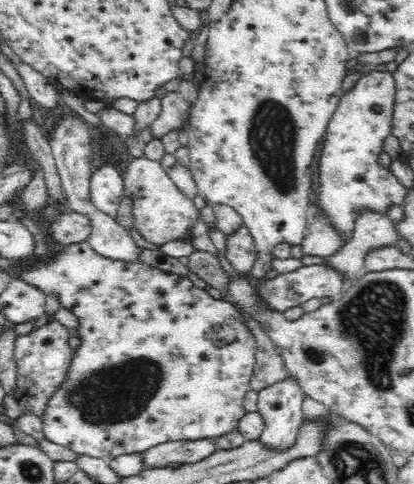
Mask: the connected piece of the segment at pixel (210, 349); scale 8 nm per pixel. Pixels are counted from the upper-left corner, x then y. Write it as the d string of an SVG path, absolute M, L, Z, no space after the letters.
M87 242L67 245L50 262L39 261L37 264L21 267L17 274L23 281L39 287L43 294L53 293L57 296L60 306L70 310L78 318L78 332L80 333L80 347L75 349L69 365L65 382L53 393L45 407L43 418L44 438L71 449L79 456L93 456L107 461L121 456L121 454L143 454L157 444L177 442L179 440L203 440L221 437L238 429L241 417L245 416L243 399L250 388L250 378L255 368L256 340L251 331L246 328L244 318L233 303L218 298L208 288L195 287L186 276L179 276L152 268L138 262L123 262L101 256L92 250Z

